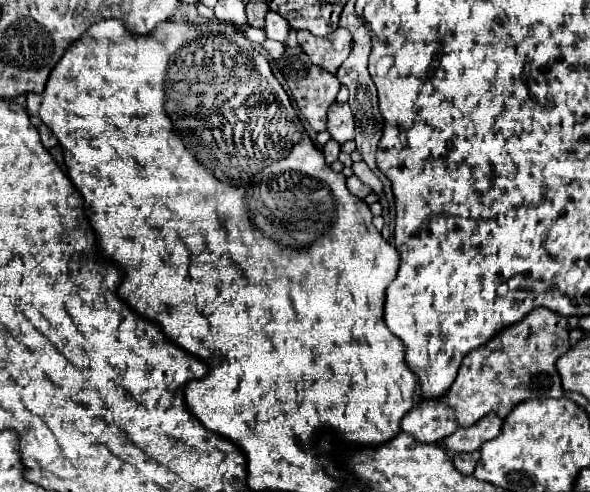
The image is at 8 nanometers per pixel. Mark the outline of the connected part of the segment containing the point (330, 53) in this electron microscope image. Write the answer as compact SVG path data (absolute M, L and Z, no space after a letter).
M335 29L329 37L315 37L309 31L299 31L299 45L309 55L313 65L337 73L341 63L349 57L353 39L349 37L347 29Z

